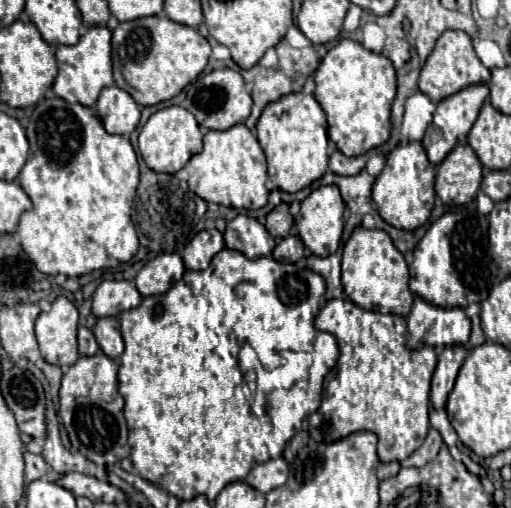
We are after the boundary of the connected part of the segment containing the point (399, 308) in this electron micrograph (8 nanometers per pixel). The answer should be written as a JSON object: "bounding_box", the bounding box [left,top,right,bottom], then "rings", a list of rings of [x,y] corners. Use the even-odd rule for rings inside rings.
{"bounding_box":[342,225,414,315],"rings":[[[362,225],[354,229],[344,245],[342,253],[342,285],[348,299],[364,309],[380,313],[408,315],[414,295],[408,287],[408,265],[404,255],[394,247],[390,235],[382,229],[364,229]]]}

